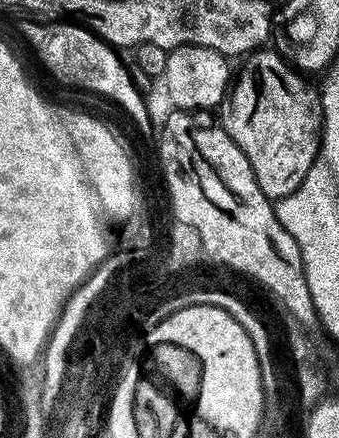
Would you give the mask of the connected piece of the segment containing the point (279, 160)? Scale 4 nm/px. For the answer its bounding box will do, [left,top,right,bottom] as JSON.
[220,51,322,203]

